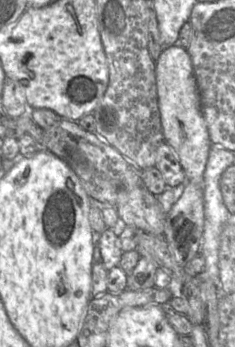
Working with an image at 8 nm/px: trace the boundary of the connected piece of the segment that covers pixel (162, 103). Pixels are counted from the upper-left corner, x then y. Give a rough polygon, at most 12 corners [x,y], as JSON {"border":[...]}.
{"border":[[177,44],[156,61],[164,140],[203,189],[211,141],[192,60]]}

